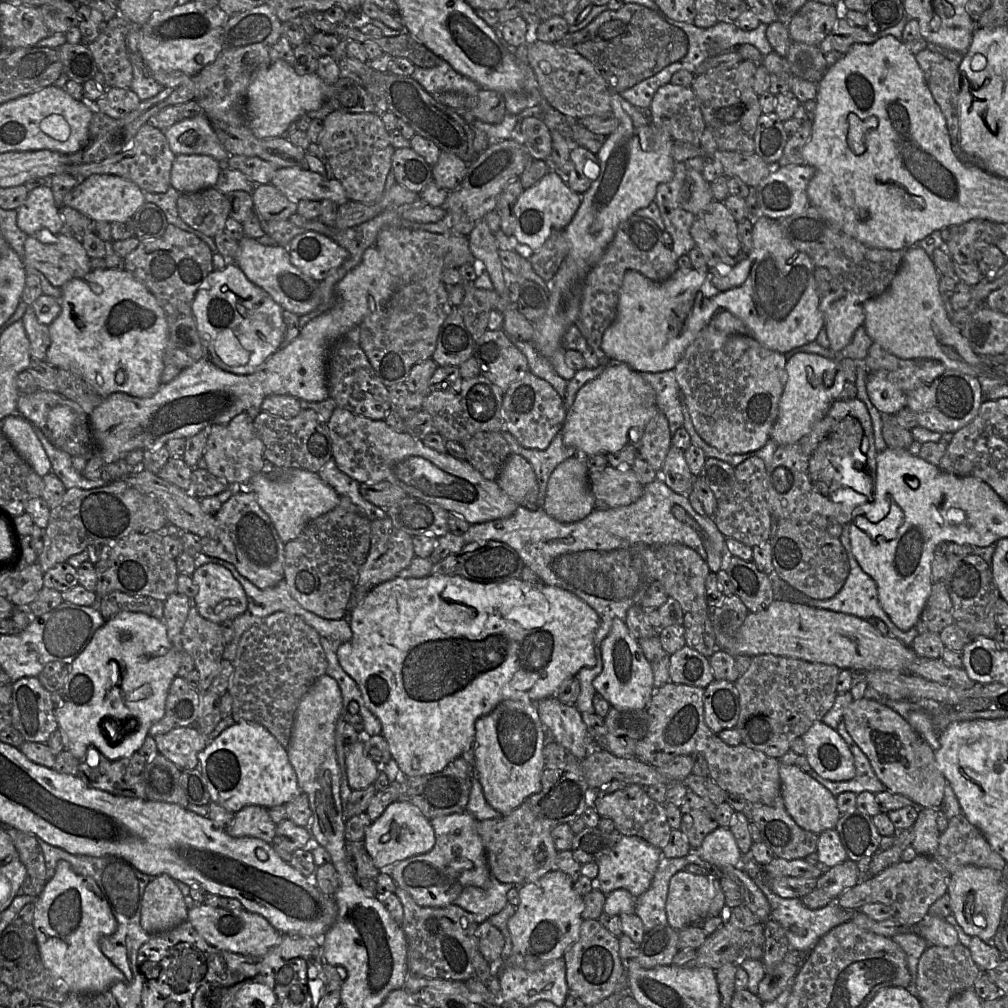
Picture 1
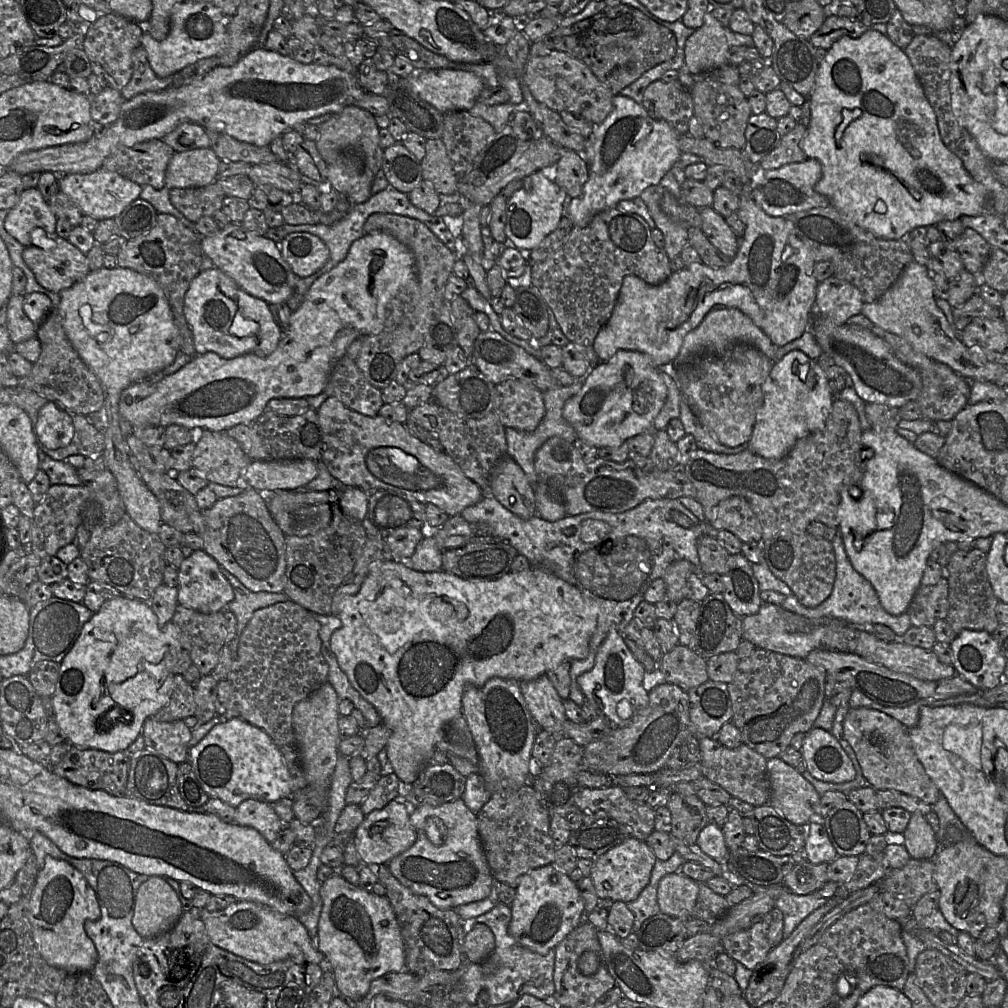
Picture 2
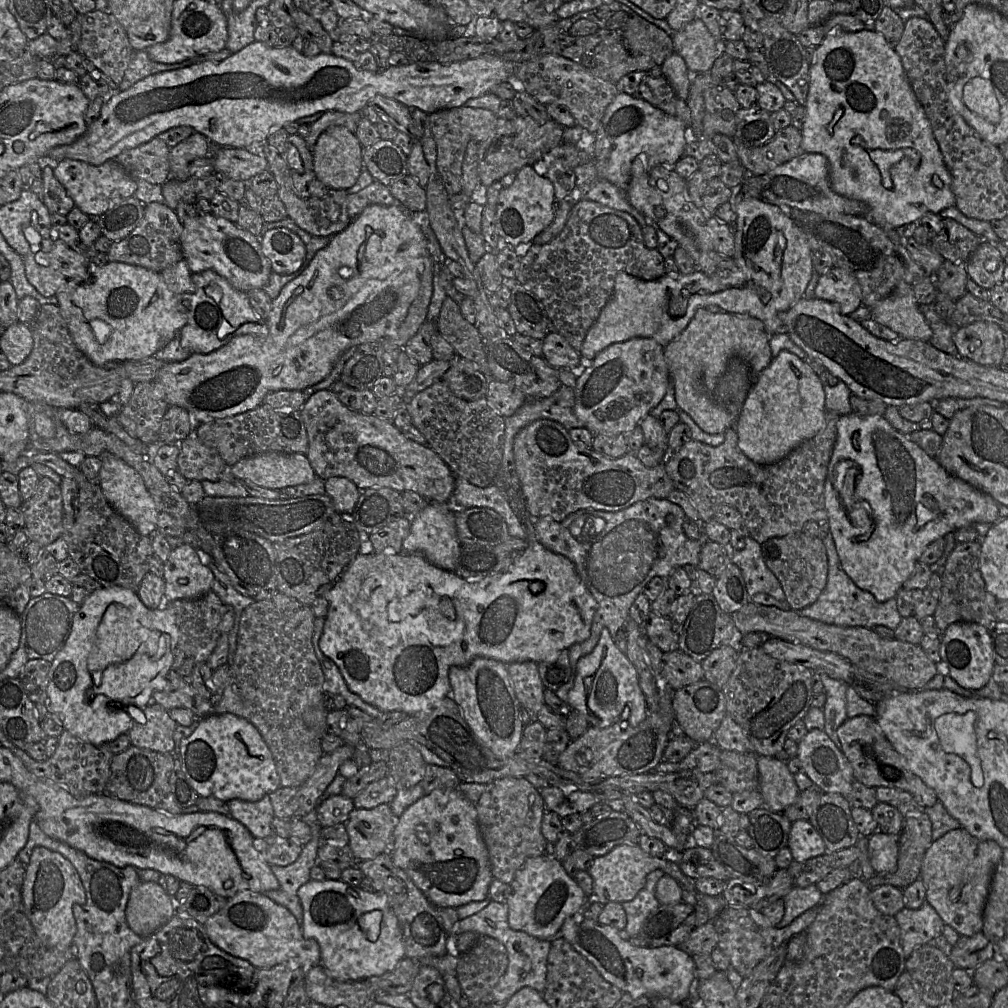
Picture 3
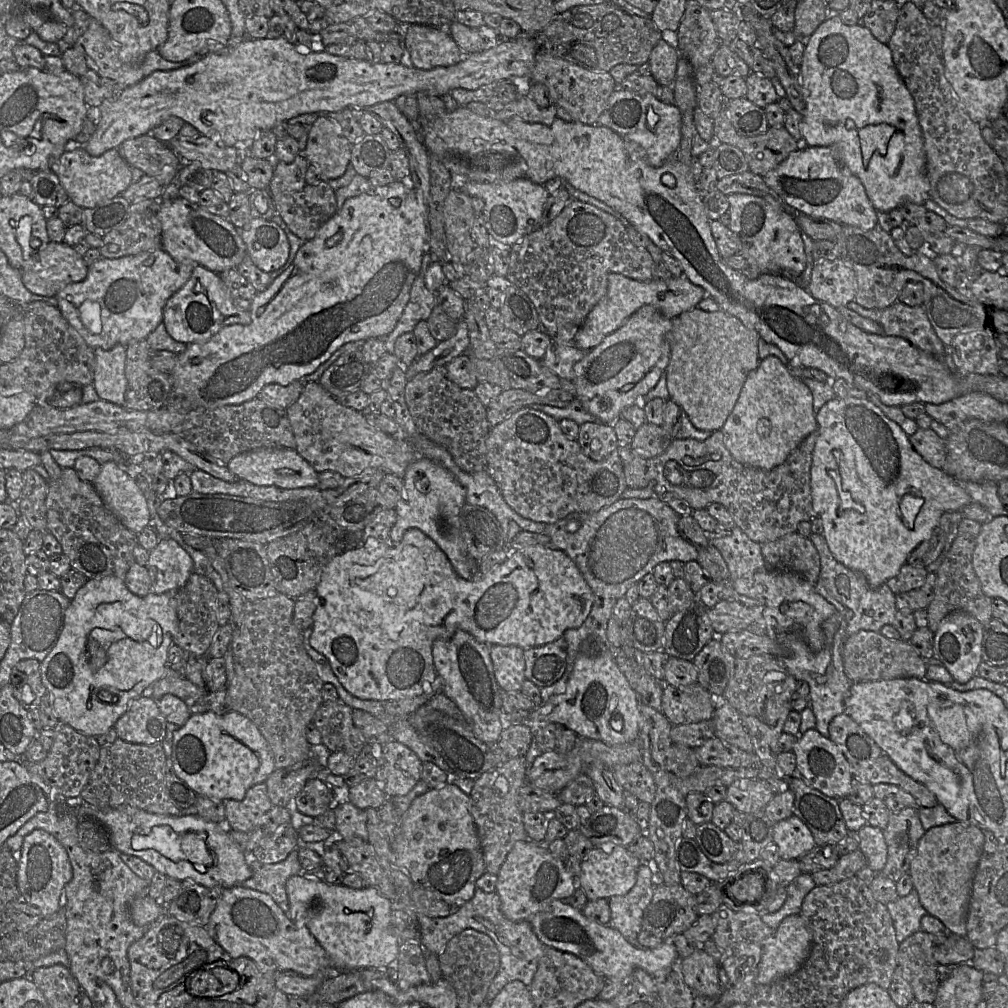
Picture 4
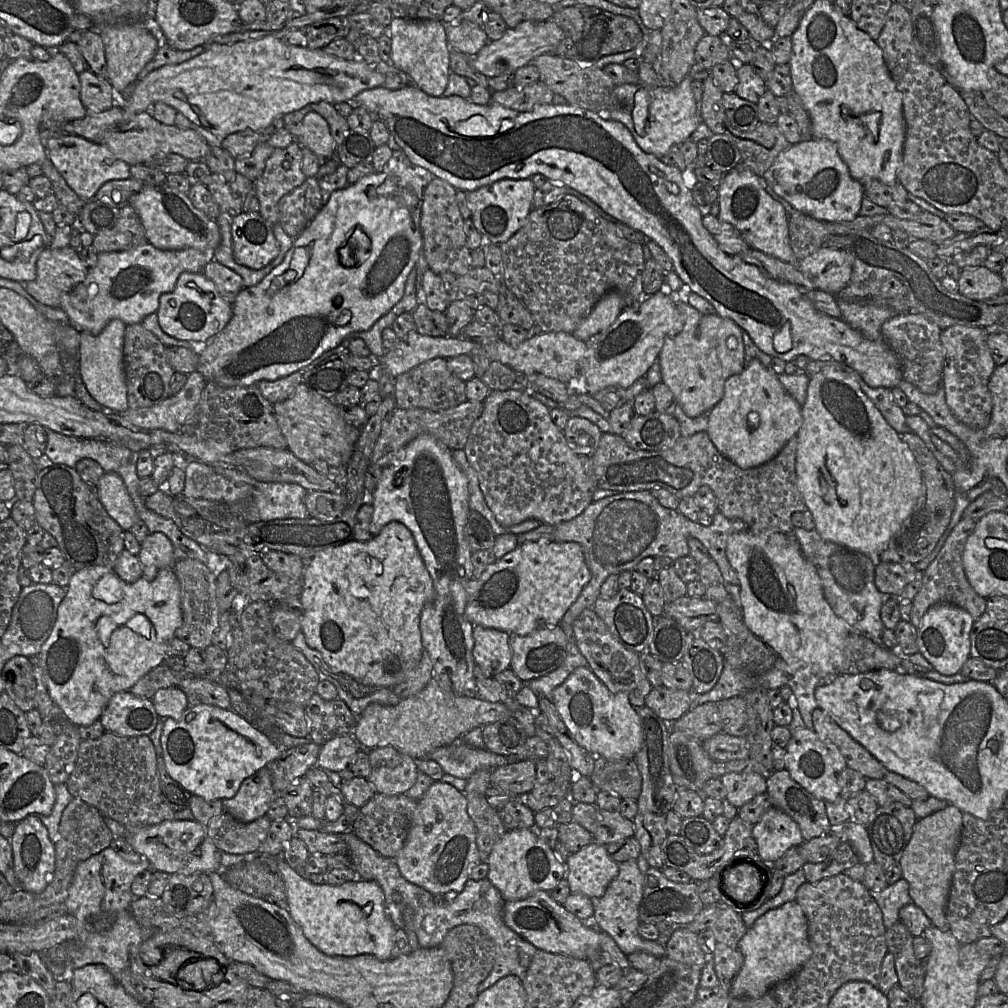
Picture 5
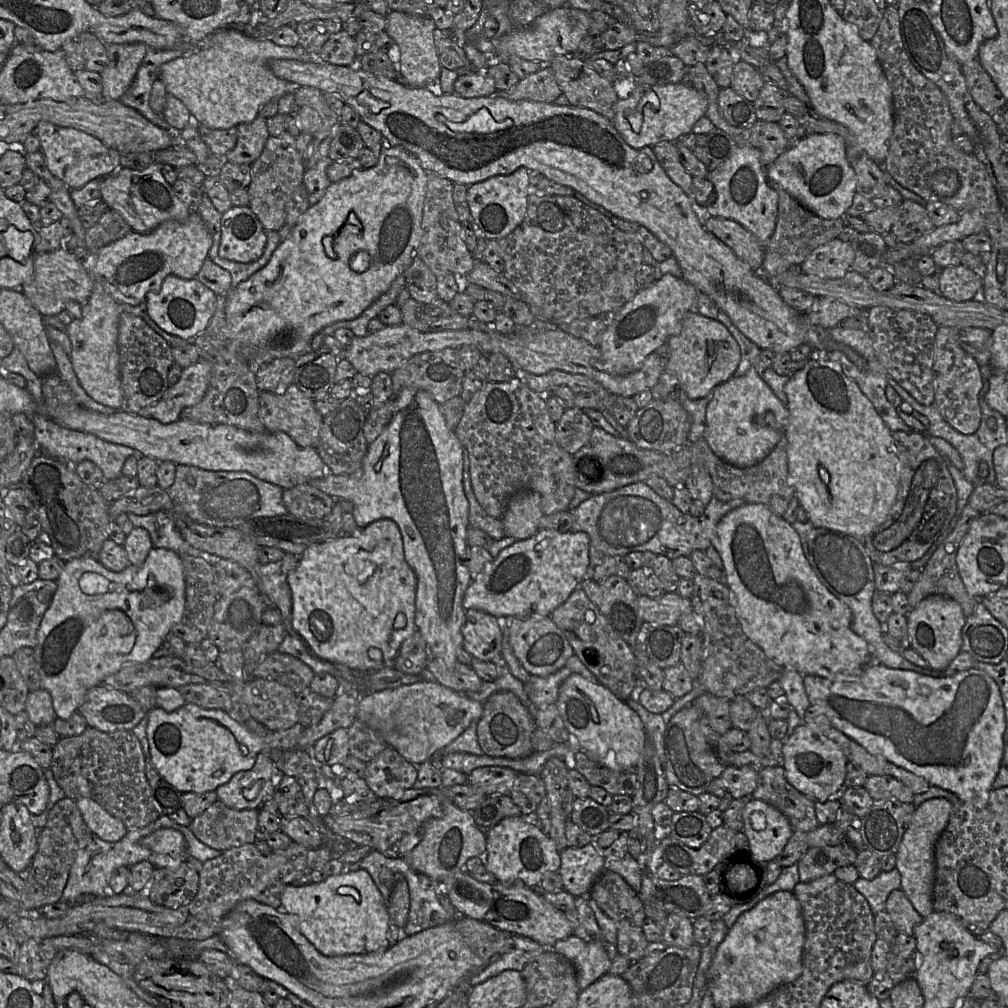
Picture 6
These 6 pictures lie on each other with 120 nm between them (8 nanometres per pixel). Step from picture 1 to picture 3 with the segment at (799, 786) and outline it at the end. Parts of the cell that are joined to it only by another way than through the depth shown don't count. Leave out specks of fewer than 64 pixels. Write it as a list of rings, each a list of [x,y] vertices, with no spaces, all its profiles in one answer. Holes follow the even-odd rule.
[[[758,756],[759,790],[768,809],[783,813],[794,804],[800,790],[787,762],[777,757]]]

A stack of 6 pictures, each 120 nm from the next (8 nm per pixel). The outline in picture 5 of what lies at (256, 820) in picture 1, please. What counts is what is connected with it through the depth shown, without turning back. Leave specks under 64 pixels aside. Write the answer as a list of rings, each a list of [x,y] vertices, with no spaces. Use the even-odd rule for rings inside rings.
[[[268,767],[246,778],[233,798],[223,799],[225,812],[242,823],[250,823],[267,815],[276,792]]]

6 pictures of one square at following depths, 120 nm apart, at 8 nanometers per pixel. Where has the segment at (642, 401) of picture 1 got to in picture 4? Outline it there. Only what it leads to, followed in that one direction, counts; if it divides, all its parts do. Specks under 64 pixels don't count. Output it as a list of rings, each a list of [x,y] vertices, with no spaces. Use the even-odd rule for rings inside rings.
[[[646,306],[638,310],[633,315],[631,315],[619,329],[606,336],[597,347],[588,351],[585,358],[575,366],[574,385],[577,391],[576,398],[579,399],[583,408],[587,412],[595,416],[601,423],[612,425],[618,418],[621,417],[621,413],[626,407],[636,404],[640,397],[644,397],[645,395],[647,395],[648,392],[652,388],[654,388],[655,385],[658,383],[661,375],[665,372],[669,364],[670,346],[668,342],[668,333],[672,330],[672,327],[673,327],[672,319],[665,317],[657,309],[650,306]]]

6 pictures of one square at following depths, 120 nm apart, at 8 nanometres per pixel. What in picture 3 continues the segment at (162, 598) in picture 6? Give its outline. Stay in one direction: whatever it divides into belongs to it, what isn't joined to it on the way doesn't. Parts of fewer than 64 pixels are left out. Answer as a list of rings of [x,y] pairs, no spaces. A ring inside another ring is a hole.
[[[102,587],[96,590],[80,605],[64,646],[51,662],[47,685],[49,712],[73,736],[97,746],[127,734],[133,724],[128,706],[144,709],[153,702],[154,692],[166,687],[178,641],[179,626],[171,603],[150,609],[131,589]]]

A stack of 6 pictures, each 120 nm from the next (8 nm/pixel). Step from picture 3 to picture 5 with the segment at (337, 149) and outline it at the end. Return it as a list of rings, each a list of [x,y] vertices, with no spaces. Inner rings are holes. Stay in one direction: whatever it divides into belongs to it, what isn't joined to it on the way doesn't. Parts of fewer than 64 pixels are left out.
[[[315,111],[308,112],[301,122],[301,134],[298,141],[319,158],[335,158],[334,140],[327,121]]]

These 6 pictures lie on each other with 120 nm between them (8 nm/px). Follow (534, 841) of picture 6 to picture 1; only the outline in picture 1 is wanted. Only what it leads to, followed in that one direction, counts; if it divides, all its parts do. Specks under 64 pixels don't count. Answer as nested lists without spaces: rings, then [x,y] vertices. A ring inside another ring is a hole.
[[[556,869],[538,880],[517,887],[519,904],[507,923],[512,937],[512,953],[505,964],[538,971],[548,962],[562,958],[565,951],[578,940],[584,901],[575,891],[571,878]]]

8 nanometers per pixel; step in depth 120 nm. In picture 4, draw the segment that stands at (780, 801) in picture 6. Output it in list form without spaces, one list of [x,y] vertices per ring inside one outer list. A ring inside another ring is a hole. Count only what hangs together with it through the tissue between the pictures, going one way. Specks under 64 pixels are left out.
[[[789,777],[787,787],[794,794],[793,815],[811,831],[817,846],[835,844],[849,834],[839,800],[808,786],[800,777]]]

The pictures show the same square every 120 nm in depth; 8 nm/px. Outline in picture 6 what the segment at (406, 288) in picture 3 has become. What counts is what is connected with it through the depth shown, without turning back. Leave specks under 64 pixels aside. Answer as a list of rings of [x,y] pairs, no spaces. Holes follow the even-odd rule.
[[[384,145],[381,151],[378,163],[369,169],[362,168],[354,171],[350,176],[332,182],[322,199],[314,205],[311,205],[301,216],[296,225],[293,226],[288,237],[283,239],[279,246],[272,253],[268,263],[254,273],[249,279],[239,283],[235,288],[231,288],[226,295],[225,313],[227,320],[227,338],[236,345],[236,352],[254,368],[264,363],[271,362],[278,358],[298,359],[301,356],[311,352],[311,341],[317,334],[321,333],[327,326],[342,320],[352,320],[359,317],[363,311],[368,308],[378,297],[385,293],[396,280],[403,274],[415,256],[415,250],[418,246],[421,236],[421,221],[423,207],[426,195],[427,173],[421,168],[418,160],[400,146]],[[350,212],[356,214],[361,222],[361,229],[351,223],[347,223]],[[332,236],[332,247],[336,254],[335,259],[328,257],[323,245],[323,238]]]

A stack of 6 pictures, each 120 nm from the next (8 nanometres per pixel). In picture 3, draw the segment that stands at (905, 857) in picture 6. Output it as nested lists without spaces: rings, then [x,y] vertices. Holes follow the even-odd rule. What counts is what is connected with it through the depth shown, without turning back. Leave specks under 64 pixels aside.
[[[963,827],[945,833],[926,850],[920,870],[920,879],[926,886],[926,901],[937,911],[944,923],[953,927],[960,936],[972,936],[981,932],[983,910],[992,875],[1002,855],[1003,849],[995,841],[978,839]]]

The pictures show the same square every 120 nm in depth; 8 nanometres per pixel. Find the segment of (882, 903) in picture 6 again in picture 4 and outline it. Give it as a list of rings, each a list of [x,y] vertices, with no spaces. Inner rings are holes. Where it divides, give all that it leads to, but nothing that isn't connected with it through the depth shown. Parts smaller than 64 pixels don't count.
[[[913,889],[906,896],[898,897],[886,904],[896,931],[896,939],[901,943],[911,934],[921,931],[921,918],[928,914]]]

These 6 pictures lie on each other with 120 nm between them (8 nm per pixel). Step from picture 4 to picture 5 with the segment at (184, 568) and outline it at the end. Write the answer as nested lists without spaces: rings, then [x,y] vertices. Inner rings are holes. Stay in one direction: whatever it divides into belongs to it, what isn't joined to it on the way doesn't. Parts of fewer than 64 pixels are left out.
[[[161,532],[150,533],[141,544],[138,554],[143,577],[152,581],[163,568],[174,568],[176,559],[170,539]]]

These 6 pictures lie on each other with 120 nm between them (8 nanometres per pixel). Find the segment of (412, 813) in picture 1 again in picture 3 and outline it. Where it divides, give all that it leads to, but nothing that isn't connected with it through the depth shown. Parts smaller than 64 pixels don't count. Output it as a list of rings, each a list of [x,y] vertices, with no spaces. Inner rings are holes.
[[[389,804],[372,809],[355,808],[345,824],[355,859],[371,860],[390,851],[397,819]]]

